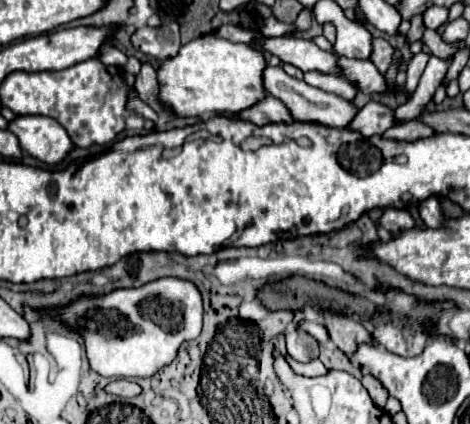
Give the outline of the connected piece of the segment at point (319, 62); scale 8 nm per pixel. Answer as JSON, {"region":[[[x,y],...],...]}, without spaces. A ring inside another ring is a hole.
{"region":[[[255,36],[255,42],[263,42],[263,50],[275,54],[283,64],[293,64],[303,72],[321,72],[343,78],[343,70],[333,52],[321,50],[313,40],[305,38],[263,38]]]}

